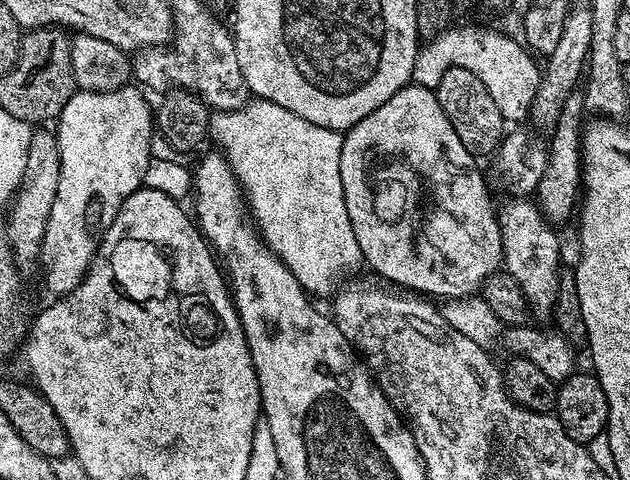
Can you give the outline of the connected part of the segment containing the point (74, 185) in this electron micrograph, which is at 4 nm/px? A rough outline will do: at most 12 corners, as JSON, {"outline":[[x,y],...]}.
{"outline":[[132,84],[58,119],[42,247],[53,295],[145,185],[154,110]]}

